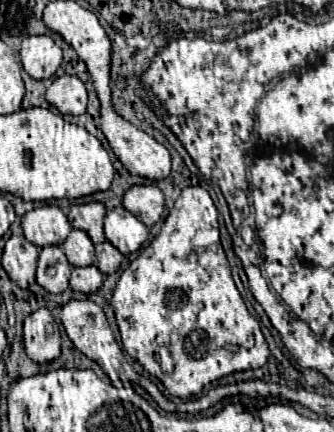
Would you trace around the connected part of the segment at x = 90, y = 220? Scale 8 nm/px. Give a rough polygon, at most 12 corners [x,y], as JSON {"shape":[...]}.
{"shape":[[72,204],[72,228],[84,230],[94,244],[104,242],[106,206]]}

